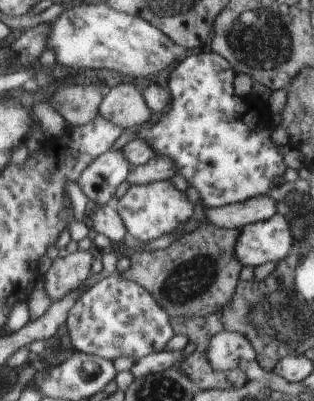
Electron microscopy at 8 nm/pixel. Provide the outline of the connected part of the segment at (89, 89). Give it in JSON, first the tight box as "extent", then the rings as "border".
{"extent":[51,84,102,126],"border":[[[61,84],[53,90],[51,105],[65,118],[69,126],[82,126],[99,113],[102,84]]]}

